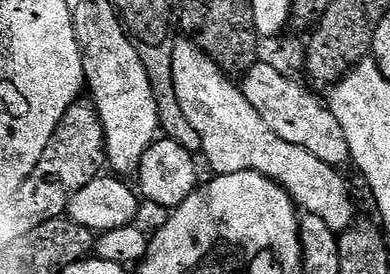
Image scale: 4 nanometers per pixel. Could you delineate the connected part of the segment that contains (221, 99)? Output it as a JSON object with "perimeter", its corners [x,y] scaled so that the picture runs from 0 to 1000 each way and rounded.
{"perimeter":[[[459,139],[446,157],[444,328],[454,328],[454,372],[464,387],[464,416],[474,416],[495,474],[515,489],[518,566],[531,569],[531,599],[544,613],[544,631],[574,642],[610,628],[656,628],[685,642],[697,664],[728,686],[779,777],[828,796],[846,839],[862,854],[877,854],[903,828],[908,803],[900,799],[910,788],[910,745],[900,734],[900,701],[890,690],[887,664],[869,646],[872,617],[846,613],[841,599],[823,591],[823,577],[792,562],[792,547],[751,533],[751,518],[731,518],[731,504],[713,496],[679,445],[679,431],[669,431],[669,416],[659,416],[659,401],[638,387],[621,318],[605,296],[600,307],[572,266],[569,241],[528,186],[500,190],[500,175],[490,175],[490,139]]]}

